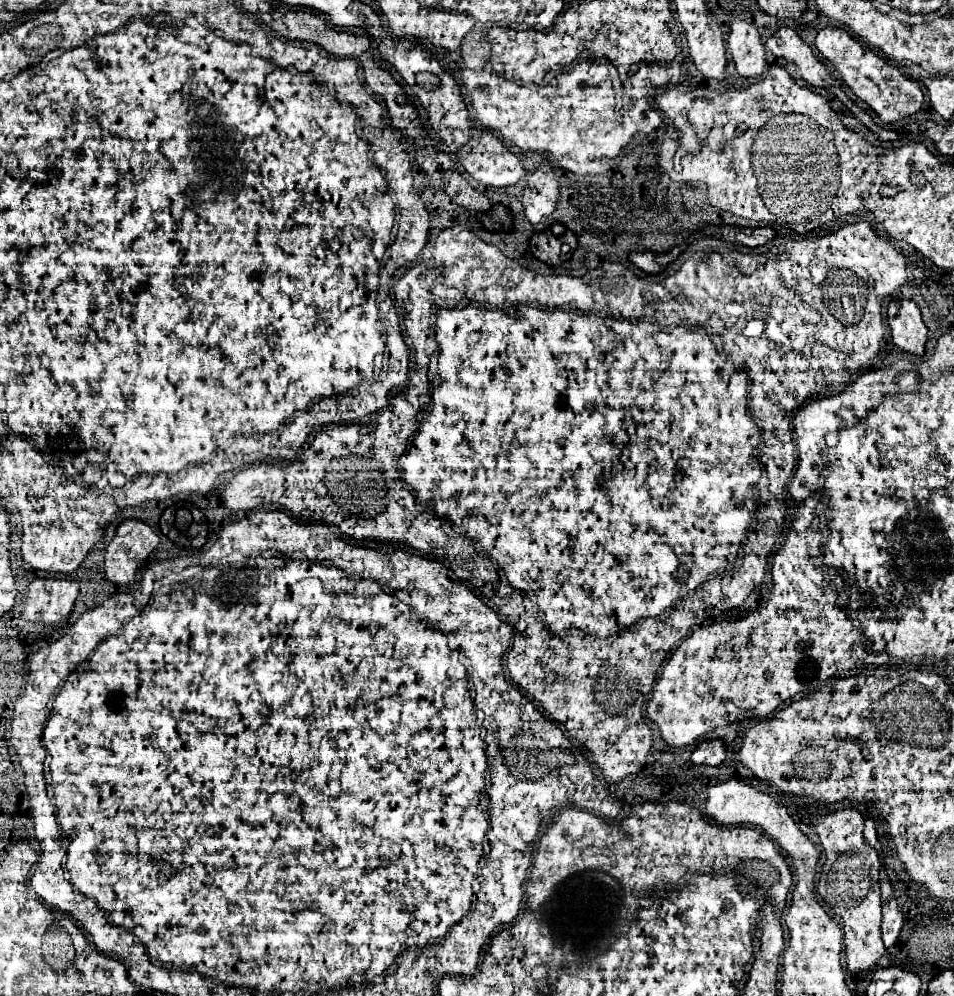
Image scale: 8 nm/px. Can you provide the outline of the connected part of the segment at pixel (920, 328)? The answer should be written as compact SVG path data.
M893 301L887 309L887 323L891 327L893 343L913 355L923 355L927 341L927 327L921 319L921 311L913 301Z

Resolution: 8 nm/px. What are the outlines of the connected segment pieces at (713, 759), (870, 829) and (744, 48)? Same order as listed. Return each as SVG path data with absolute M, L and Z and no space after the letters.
M721 739L701 743L691 755L693 765L719 765L723 759L725 759L725 751Z
M867 819L865 821L865 841L869 843L869 845L873 845L877 851L881 849L881 845L879 845L879 839L877 839L877 831L875 831L875 821L873 819Z
M735 15L731 21L729 51L739 75L757 77L763 73L767 61L765 61L765 47L761 45L757 27L739 15Z

